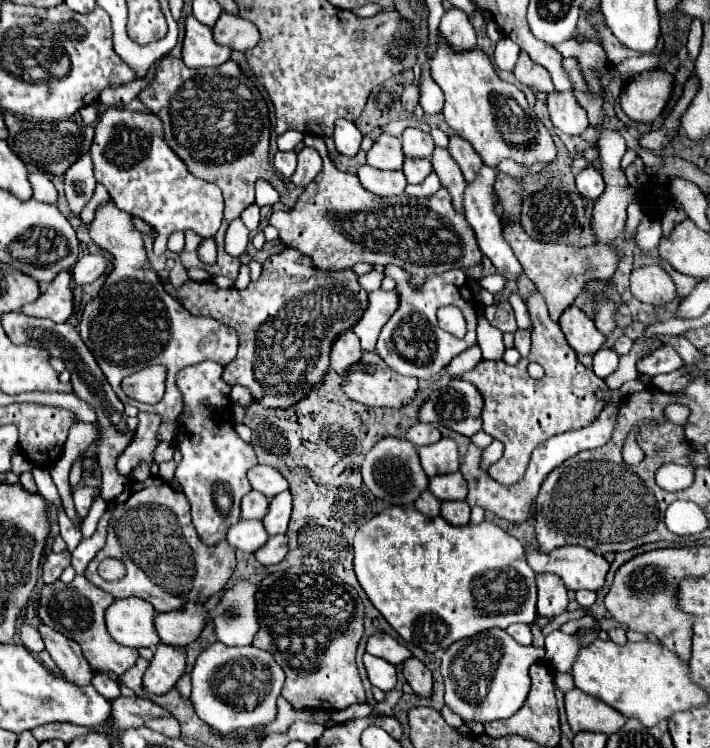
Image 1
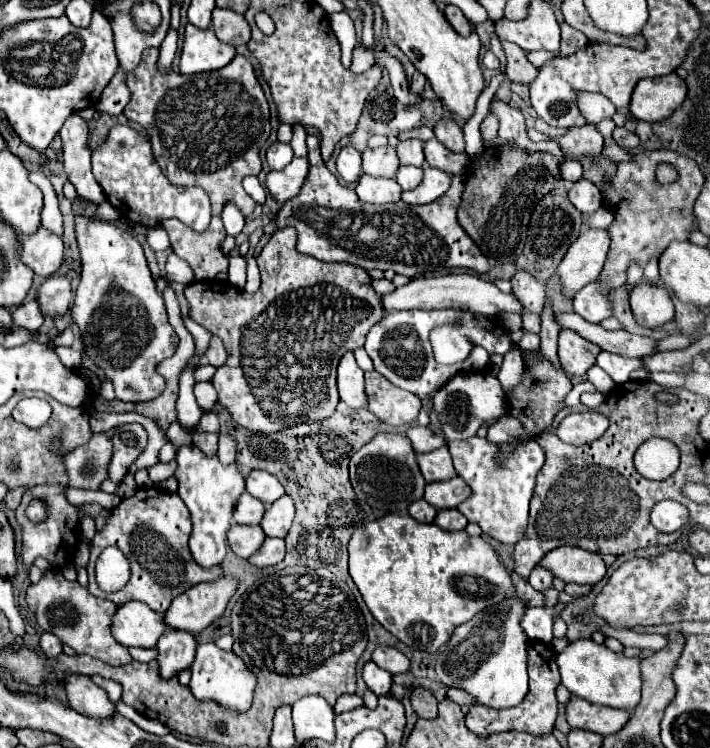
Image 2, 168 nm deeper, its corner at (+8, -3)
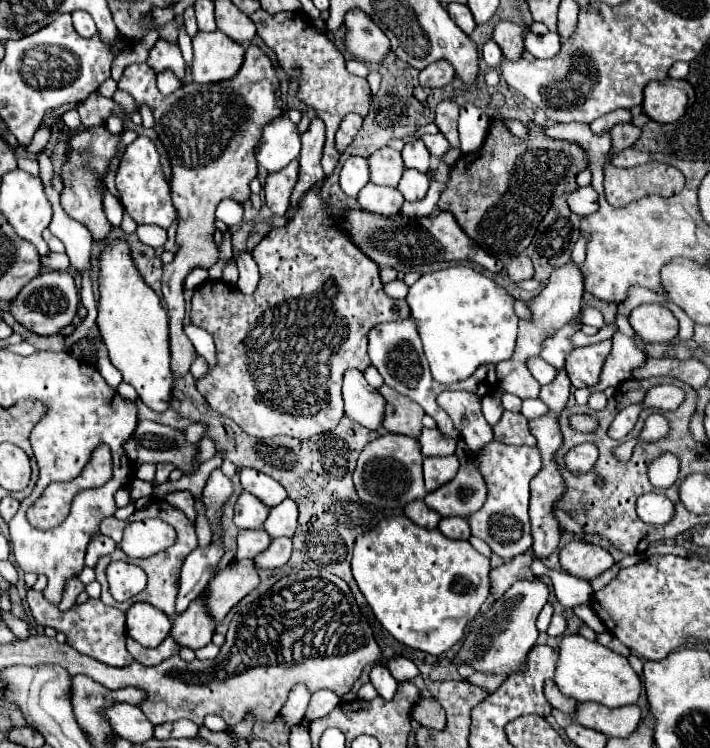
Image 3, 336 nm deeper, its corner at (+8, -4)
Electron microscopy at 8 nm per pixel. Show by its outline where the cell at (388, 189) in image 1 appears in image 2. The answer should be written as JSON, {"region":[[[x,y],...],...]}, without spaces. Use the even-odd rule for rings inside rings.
{"region":[[[363,175],[359,179],[355,193],[363,203],[371,203],[371,205],[397,203],[401,199],[401,187],[397,185],[395,179],[383,179],[371,175]]]}

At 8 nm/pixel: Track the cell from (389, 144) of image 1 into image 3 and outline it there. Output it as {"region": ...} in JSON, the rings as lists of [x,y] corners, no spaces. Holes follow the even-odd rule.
{"region":[[[389,146],[379,148],[375,150],[375,154],[371,154],[369,168],[371,168],[371,182],[381,186],[397,186],[405,170],[401,154]]]}

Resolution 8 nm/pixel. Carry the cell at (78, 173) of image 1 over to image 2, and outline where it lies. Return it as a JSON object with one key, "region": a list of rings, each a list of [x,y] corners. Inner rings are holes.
{"region":[[[77,113],[67,117],[65,125],[59,131],[59,137],[63,139],[63,165],[69,175],[69,181],[75,185],[77,193],[83,199],[103,203],[105,193],[91,173],[91,153],[87,149],[89,129],[83,117]]]}

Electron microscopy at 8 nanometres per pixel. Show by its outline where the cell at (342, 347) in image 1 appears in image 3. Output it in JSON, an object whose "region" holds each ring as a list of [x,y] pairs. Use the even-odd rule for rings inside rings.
{"region":[[[347,370],[343,376],[343,400],[345,414],[369,430],[377,430],[383,420],[385,400],[363,378],[359,370]]]}

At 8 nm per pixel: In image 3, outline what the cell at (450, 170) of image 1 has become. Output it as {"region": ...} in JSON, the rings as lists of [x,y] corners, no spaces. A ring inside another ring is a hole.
{"region":[[[425,134],[425,136],[421,136],[421,140],[425,142],[425,146],[427,146],[427,150],[431,152],[431,156],[437,158],[437,160],[441,160],[441,158],[449,152],[449,148],[451,148],[443,134],[435,134],[435,136]]]}

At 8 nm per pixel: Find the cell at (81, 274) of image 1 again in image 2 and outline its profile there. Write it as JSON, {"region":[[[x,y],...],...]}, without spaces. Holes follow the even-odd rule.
{"region":[[[55,273],[37,287],[37,303],[43,317],[59,317],[69,311],[71,305],[71,283],[67,277]]]}

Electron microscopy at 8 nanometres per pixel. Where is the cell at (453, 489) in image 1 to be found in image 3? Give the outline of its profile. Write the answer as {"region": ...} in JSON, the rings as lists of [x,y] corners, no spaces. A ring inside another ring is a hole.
{"region":[[[459,440],[457,446],[457,456],[461,460],[457,476],[441,488],[437,488],[435,492],[429,492],[425,496],[425,504],[441,516],[465,518],[483,506],[487,488],[481,474],[475,470],[475,464],[471,462],[471,452],[467,450],[465,442]]]}

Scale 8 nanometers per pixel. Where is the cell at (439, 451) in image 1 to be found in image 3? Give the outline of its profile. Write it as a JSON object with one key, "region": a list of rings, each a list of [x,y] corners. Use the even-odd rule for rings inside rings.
{"region":[[[455,454],[453,456],[425,458],[423,470],[425,470],[425,488],[427,488],[427,492],[433,492],[439,486],[447,484],[457,474],[459,458]]]}

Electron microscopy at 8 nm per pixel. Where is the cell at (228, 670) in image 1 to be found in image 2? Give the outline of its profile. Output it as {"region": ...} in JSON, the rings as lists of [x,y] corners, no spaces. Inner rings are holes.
{"region":[[[203,643],[197,647],[197,655],[191,665],[191,671],[193,671],[193,677],[189,687],[197,699],[221,701],[221,705],[227,705],[229,709],[235,709],[235,711],[249,709],[253,689],[255,689],[255,675],[231,651],[219,649],[215,643]]]}

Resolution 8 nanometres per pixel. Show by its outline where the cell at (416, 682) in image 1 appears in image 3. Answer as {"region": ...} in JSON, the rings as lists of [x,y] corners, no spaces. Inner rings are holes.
{"region":[[[421,698],[413,708],[413,718],[427,728],[435,728],[435,730],[445,728],[445,710],[433,698]]]}

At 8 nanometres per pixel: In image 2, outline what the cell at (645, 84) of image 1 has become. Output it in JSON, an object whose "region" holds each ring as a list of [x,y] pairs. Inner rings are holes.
{"region":[[[671,73],[667,77],[639,81],[629,109],[635,119],[655,123],[671,117],[671,113],[685,101],[685,97],[685,81],[677,73]]]}

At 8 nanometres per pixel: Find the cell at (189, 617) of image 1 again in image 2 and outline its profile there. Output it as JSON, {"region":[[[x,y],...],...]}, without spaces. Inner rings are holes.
{"region":[[[221,575],[215,581],[199,583],[173,599],[165,613],[165,623],[171,629],[187,629],[201,633],[215,619],[219,619],[235,595],[239,581],[231,575]]]}

